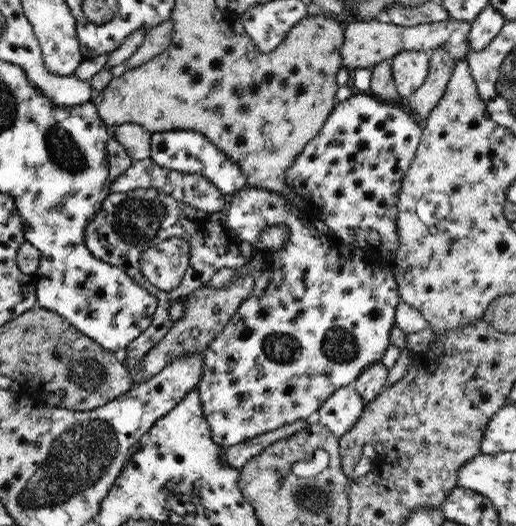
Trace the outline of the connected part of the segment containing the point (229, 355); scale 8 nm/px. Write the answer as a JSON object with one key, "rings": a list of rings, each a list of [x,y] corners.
{"rings":[[[151,157],[134,160],[110,185],[111,193],[135,189],[163,191],[207,214],[223,213],[222,221],[252,246],[265,228],[281,226],[289,231],[283,250],[268,253],[268,266],[255,278],[252,293],[242,300],[223,332],[208,345],[204,354],[198,391],[215,444],[224,449],[298,420],[314,419],[330,394],[353,384],[366,366],[385,356],[391,345],[389,333],[396,326],[395,311],[400,299],[393,274],[369,252],[345,244],[333,235],[329,227],[317,224],[311,211],[302,214],[301,207],[284,194],[248,185],[233,193],[227,204],[226,195],[204,176],[163,168]]]}

